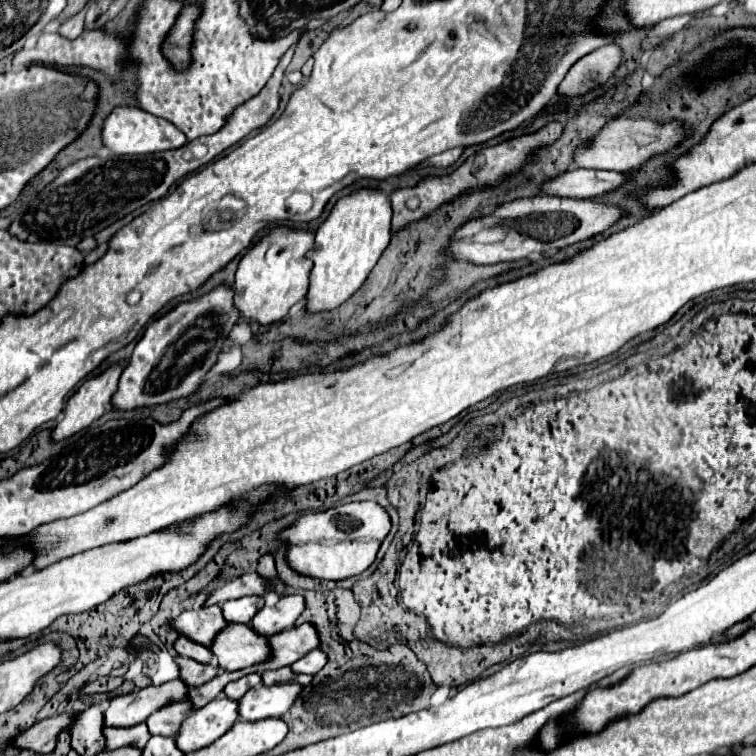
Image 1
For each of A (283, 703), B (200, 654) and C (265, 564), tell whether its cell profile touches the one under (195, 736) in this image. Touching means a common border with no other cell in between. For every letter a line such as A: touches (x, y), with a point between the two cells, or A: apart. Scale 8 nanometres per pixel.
A: touches (238, 709)
B: apart
C: apart

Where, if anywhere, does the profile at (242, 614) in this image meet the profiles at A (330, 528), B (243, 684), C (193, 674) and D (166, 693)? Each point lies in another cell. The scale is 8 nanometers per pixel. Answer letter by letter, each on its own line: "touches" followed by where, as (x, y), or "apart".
A: apart
B: apart
C: apart
D: apart

